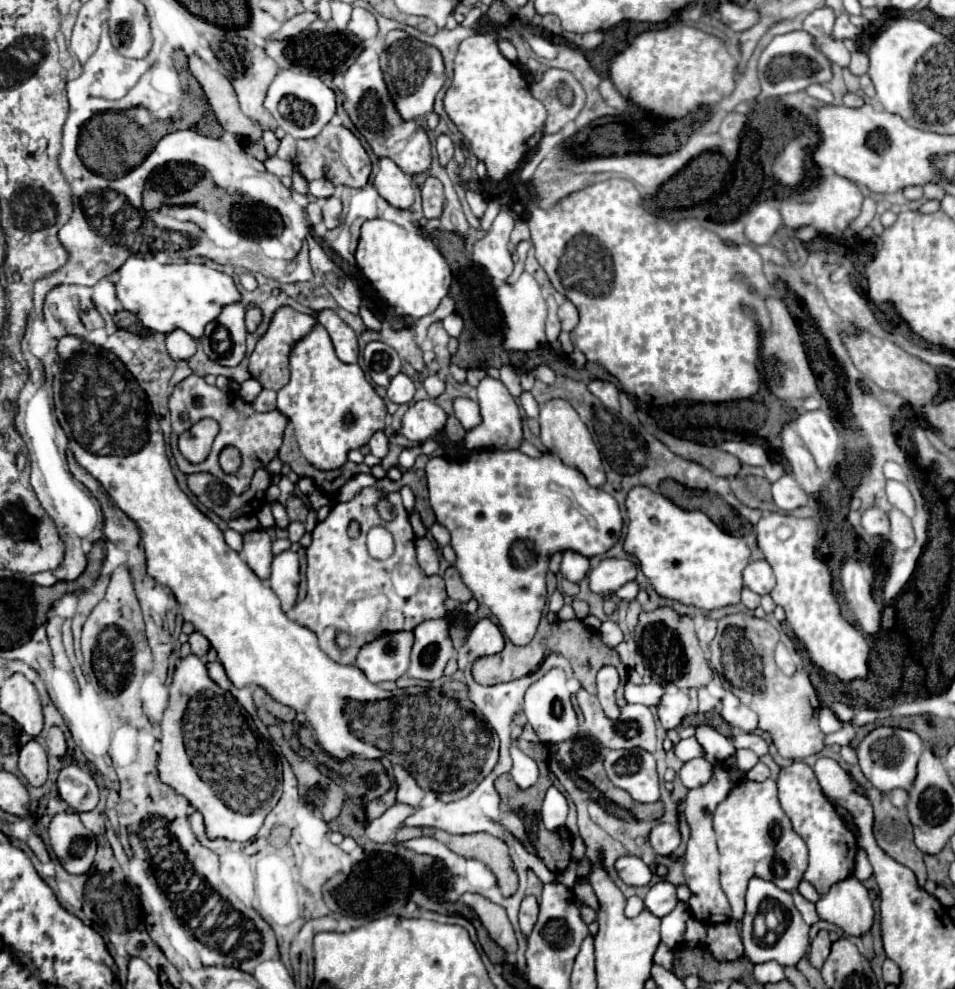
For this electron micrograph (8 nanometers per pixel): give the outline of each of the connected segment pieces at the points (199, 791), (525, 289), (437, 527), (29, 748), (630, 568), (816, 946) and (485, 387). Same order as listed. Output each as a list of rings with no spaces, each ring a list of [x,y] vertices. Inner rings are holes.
[[[190,654],[182,658],[180,666],[174,672],[170,684],[170,702],[162,718],[160,742],[162,742],[162,752],[158,754],[160,780],[172,786],[184,798],[188,798],[188,802],[202,812],[206,822],[206,832],[210,838],[248,842],[258,834],[264,818],[278,804],[282,794],[282,780],[280,780],[282,766],[278,754],[274,752],[272,744],[264,736],[260,736],[250,714],[236,702],[236,698],[230,692],[222,690],[208,676],[206,662],[198,656]]]
[[[522,272],[522,276],[514,282],[514,284],[502,284],[498,290],[498,302],[500,308],[504,310],[504,320],[506,320],[506,340],[504,340],[504,348],[506,350],[534,350],[540,344],[546,342],[544,336],[544,322],[546,322],[546,300],[542,296],[542,290],[538,286],[538,282],[534,280],[532,274]]]
[[[432,524],[430,532],[432,532],[432,538],[438,542],[440,548],[450,542],[450,534],[448,534],[448,530],[446,530],[442,524]]]
[[[30,740],[20,752],[20,772],[32,786],[42,786],[48,778],[48,758],[40,742]]]
[[[604,558],[588,576],[592,592],[614,594],[626,582],[632,582],[638,574],[638,568],[632,560]]]
[[[820,930],[818,936],[812,940],[810,944],[810,962],[816,966],[816,968],[822,968],[824,960],[828,958],[830,954],[830,938],[828,938],[828,930]]]
[[[486,376],[478,384],[478,404],[482,410],[482,424],[468,430],[466,436],[458,442],[458,446],[466,450],[480,450],[480,448],[498,448],[498,450],[514,450],[520,448],[522,440],[522,418],[520,418],[520,408],[514,400],[514,396],[506,390],[506,386],[500,380],[494,380]]]

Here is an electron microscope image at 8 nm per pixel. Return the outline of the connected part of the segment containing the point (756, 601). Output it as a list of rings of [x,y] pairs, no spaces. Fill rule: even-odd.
[[[744,588],[742,590],[742,604],[748,608],[748,610],[754,610],[760,606],[760,596],[756,592],[752,592],[750,588]]]

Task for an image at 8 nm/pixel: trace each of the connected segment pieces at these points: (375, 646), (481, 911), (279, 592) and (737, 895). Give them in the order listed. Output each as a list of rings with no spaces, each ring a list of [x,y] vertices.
[[[384,632],[360,648],[354,666],[358,666],[374,684],[398,680],[408,670],[412,642],[412,632]]]
[[[462,894],[462,902],[468,904],[476,912],[480,922],[488,930],[490,938],[500,948],[504,948],[506,952],[516,952],[516,934],[502,906],[490,902],[488,898],[480,894]]]
[[[292,550],[282,552],[272,562],[272,576],[270,576],[270,588],[276,592],[276,596],[282,602],[282,610],[288,612],[296,604],[298,598],[298,584],[300,584],[300,564],[298,554]]]
[[[742,778],[718,806],[714,830],[720,852],[720,882],[732,904],[734,920],[742,920],[744,916],[744,894],[752,876],[776,882],[782,890],[794,890],[802,880],[808,866],[808,848],[804,840],[796,836],[788,816],[780,808],[778,788],[772,778],[764,782]]]

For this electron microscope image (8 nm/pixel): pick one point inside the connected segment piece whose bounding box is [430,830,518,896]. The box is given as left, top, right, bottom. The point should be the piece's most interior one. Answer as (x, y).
(492, 851)

